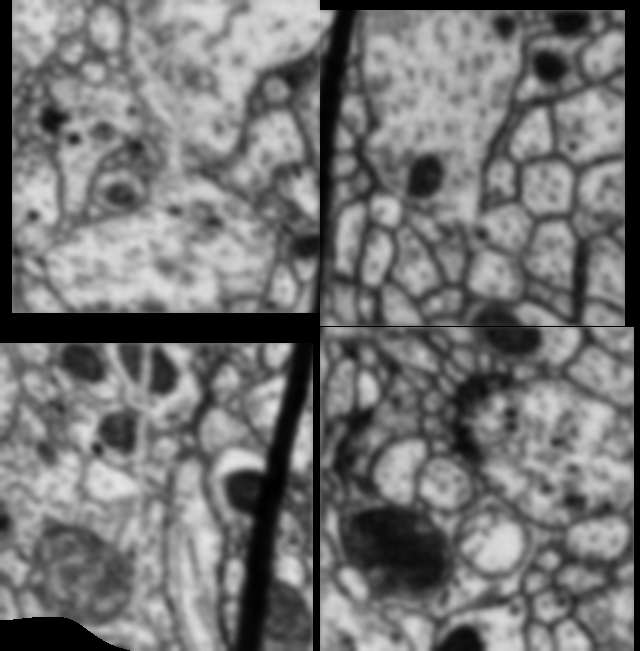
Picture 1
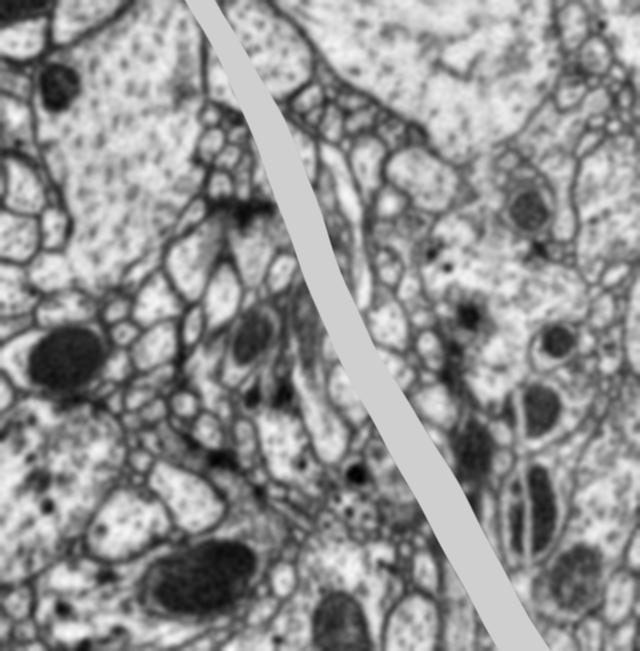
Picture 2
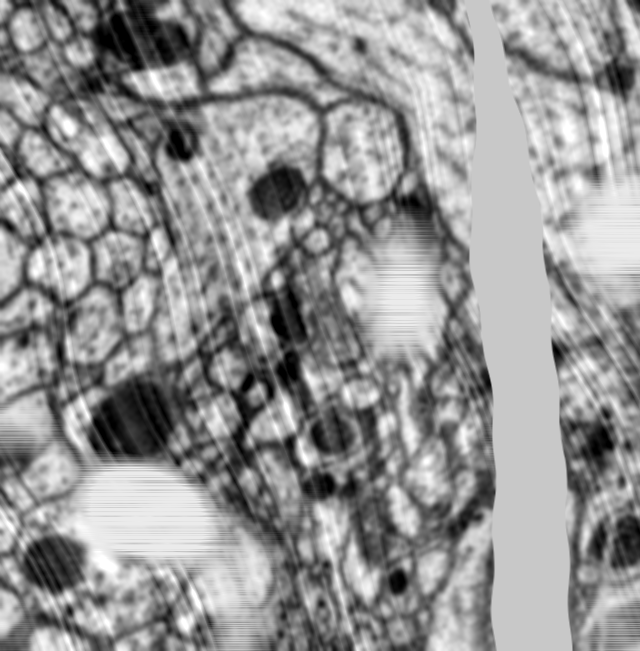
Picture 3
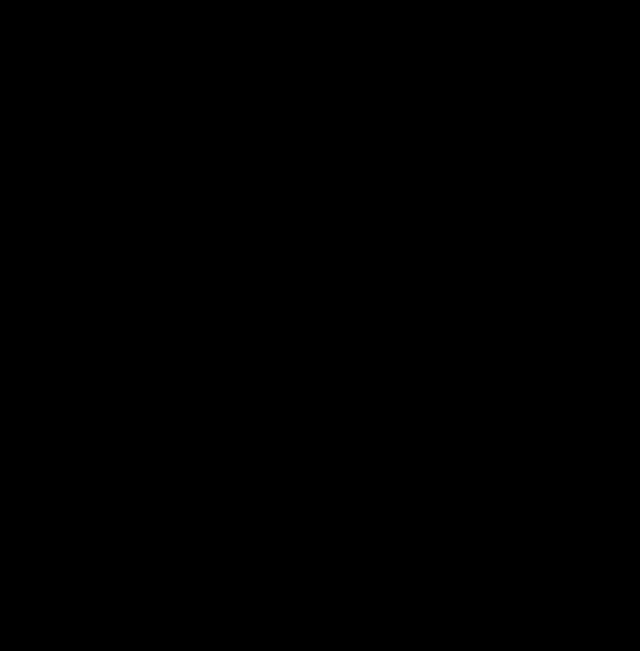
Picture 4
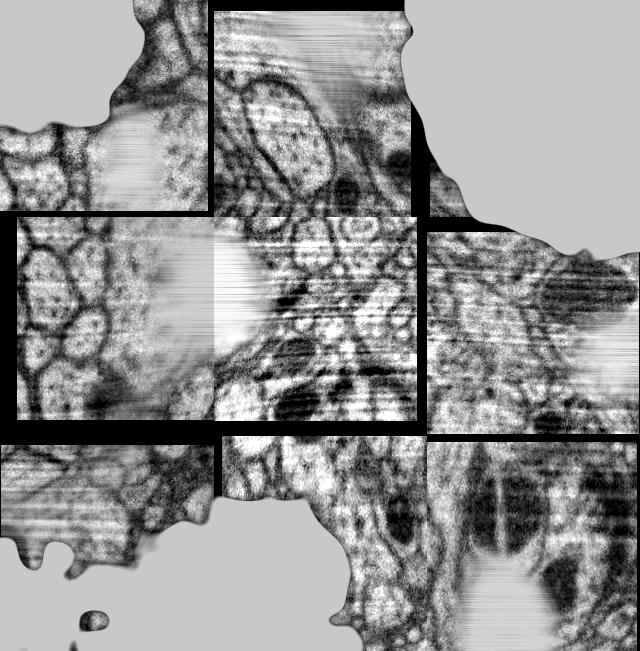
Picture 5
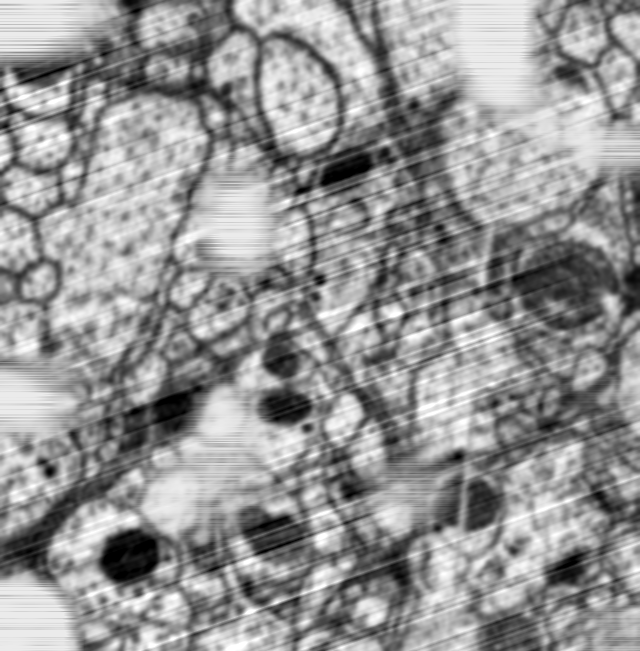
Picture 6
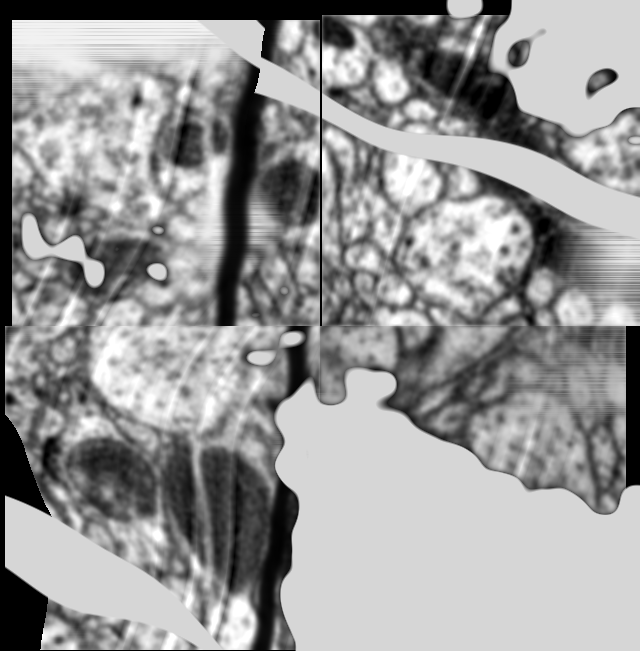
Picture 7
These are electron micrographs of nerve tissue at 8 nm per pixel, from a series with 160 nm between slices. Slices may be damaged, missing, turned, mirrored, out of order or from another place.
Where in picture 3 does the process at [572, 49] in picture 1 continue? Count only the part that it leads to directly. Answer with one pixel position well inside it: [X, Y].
[142, 170]

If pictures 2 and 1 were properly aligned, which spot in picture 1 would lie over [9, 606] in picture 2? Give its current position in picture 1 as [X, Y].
[549, 562]

